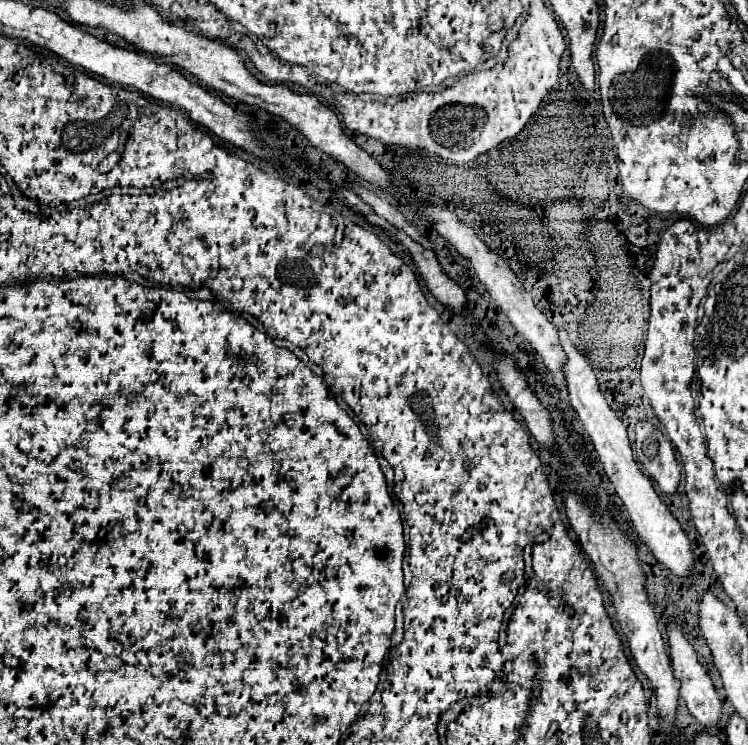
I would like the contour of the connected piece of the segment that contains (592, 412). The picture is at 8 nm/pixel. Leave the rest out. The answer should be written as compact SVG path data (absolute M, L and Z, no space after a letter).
M560 330L560 344L568 356L568 364L564 368L564 374L566 374L566 382L568 382L572 408L578 412L580 422L584 424L584 430L588 432L588 436L598 452L598 458L604 464L608 478L612 480L612 484L616 488L616 494L624 502L624 508L634 524L636 534L650 548L654 558L658 562L662 562L674 576L678 576L682 580L690 580L694 574L696 556L694 556L694 550L692 550L692 544L690 544L686 532L680 528L678 520L670 514L668 506L656 494L650 478L640 472L638 464L634 462L632 450L630 450L626 426L622 424L620 418L616 418L616 414L606 404L604 396L598 390L598 382L596 382L596 376L594 376L590 364L586 362L586 358L582 354L578 354L578 350L572 346L572 342L568 340L564 330Z

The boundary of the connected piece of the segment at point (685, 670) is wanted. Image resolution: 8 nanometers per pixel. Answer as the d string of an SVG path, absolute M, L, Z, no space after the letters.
M674 622L668 624L668 638L670 638L670 662L672 662L672 668L674 668L674 676L682 682L680 696L686 700L686 706L688 706L690 714L698 722L702 722L702 726L706 726L706 728L708 726L718 726L724 712L722 712L722 700L718 698L714 682L710 680L708 672L700 666L692 644L686 640L686 636L680 632L680 628Z

